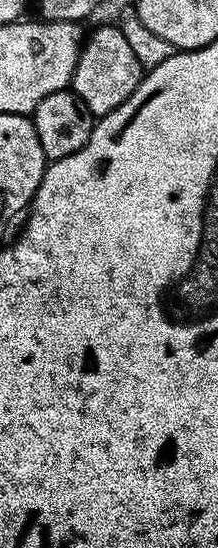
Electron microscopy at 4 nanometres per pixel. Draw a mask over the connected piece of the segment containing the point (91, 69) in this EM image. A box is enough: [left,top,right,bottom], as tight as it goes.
[69,25,143,114]

